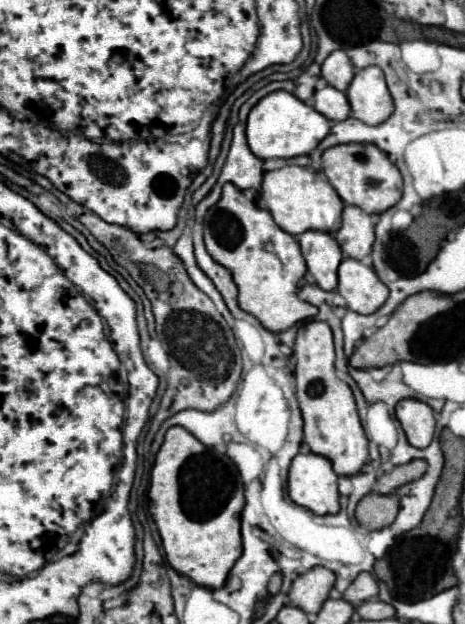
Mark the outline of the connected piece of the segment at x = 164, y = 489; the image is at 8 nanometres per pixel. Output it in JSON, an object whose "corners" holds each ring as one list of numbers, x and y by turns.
{"corners":[[173,426,157,452,151,470,151,516,161,534,167,562,197,586,217,590,225,584,231,566,243,554,239,514,243,510,243,482,227,456,203,446,191,432]]}

